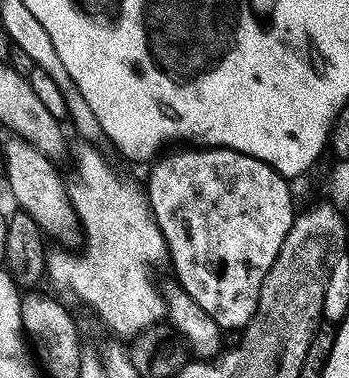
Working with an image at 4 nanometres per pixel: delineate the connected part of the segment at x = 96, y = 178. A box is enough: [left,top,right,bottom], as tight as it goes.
[46,144,168,336]

